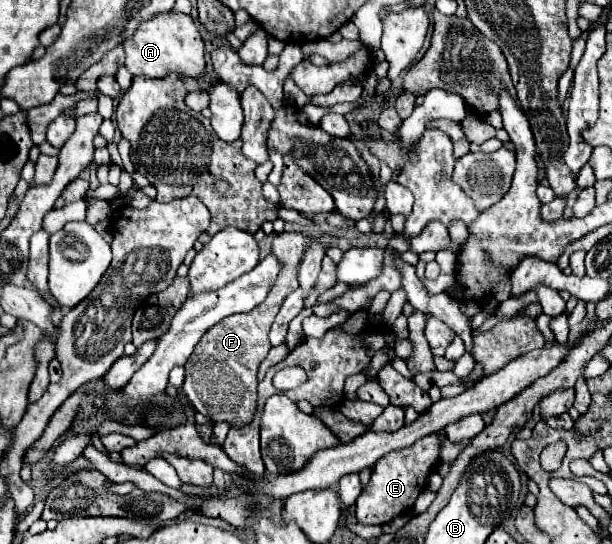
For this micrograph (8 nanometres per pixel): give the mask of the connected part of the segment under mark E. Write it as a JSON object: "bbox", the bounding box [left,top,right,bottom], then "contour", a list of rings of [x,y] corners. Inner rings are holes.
{"bbox":[355,435,439,525],"contour":[[[437,435],[423,437],[415,441],[413,445],[409,445],[407,449],[399,449],[379,459],[373,469],[369,485],[365,487],[365,491],[359,495],[355,503],[357,521],[363,525],[383,525],[411,511],[415,499],[427,489],[425,481],[429,473],[437,467],[437,463],[439,463],[439,437]]]}

